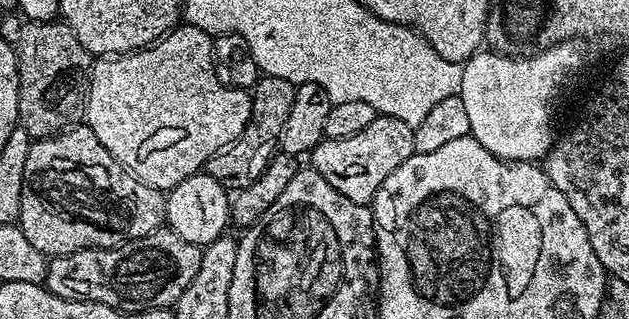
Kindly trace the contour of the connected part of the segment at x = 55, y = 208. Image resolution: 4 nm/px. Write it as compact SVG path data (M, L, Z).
M77 124L72 128L62 130L60 134L54 134L52 138L38 138L30 145L27 152L27 164L23 168L23 200L19 225L23 236L27 236L27 240L31 240L31 244L35 244L35 248L39 248L39 252L46 256L70 254L80 250L103 250L110 246L124 246L126 242L138 242L148 234L154 234L155 231L162 229L166 225L165 199L166 195L162 191L143 184L124 166L119 165L115 156L111 156L111 152L107 152L107 148L99 144L99 136L95 136L95 132L88 124Z

